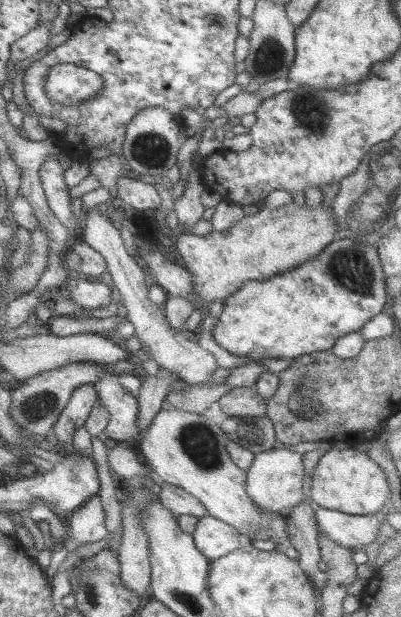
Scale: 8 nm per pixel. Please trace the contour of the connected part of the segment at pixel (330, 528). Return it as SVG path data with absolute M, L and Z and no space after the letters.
M318 506L314 518L316 527L329 541L349 550L369 545L377 537L379 524L385 516L381 511L373 515L347 515Z

